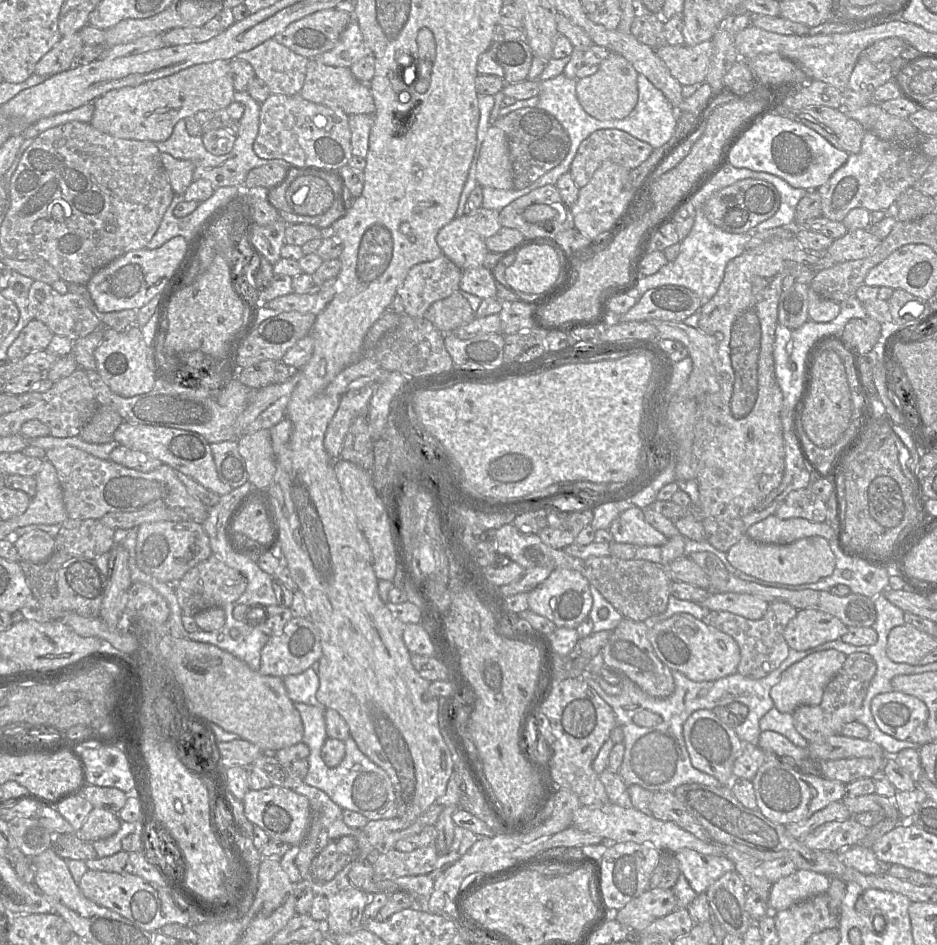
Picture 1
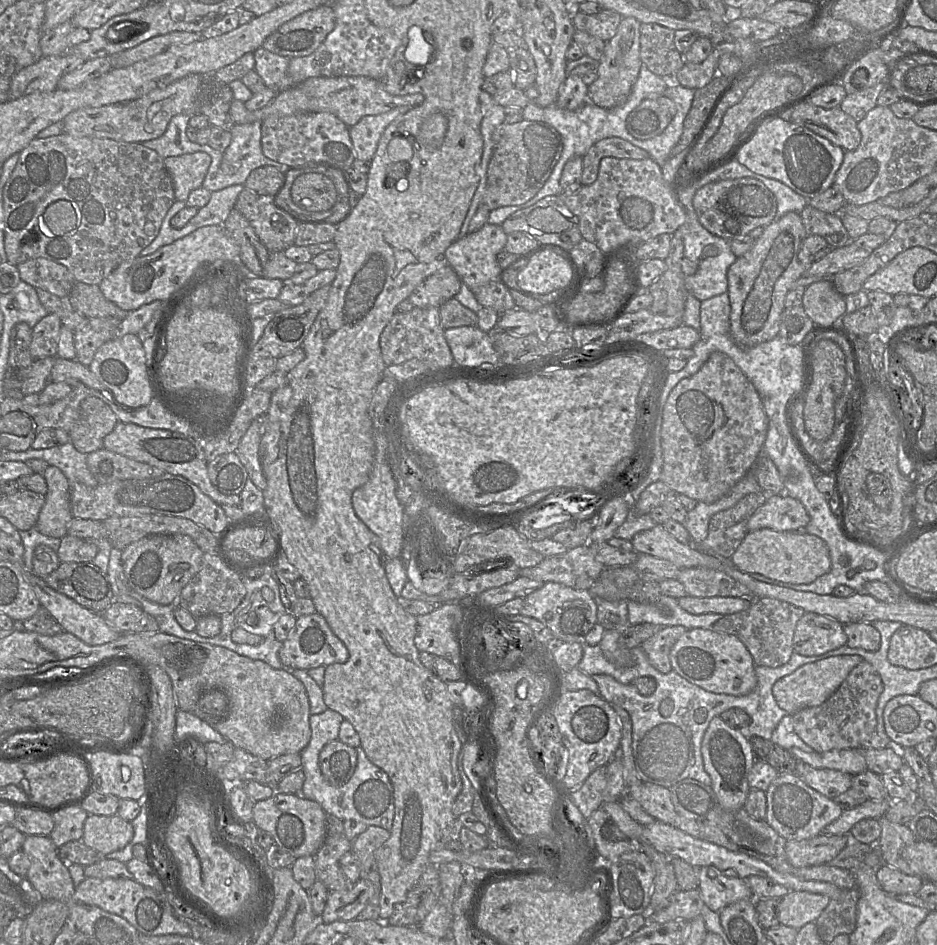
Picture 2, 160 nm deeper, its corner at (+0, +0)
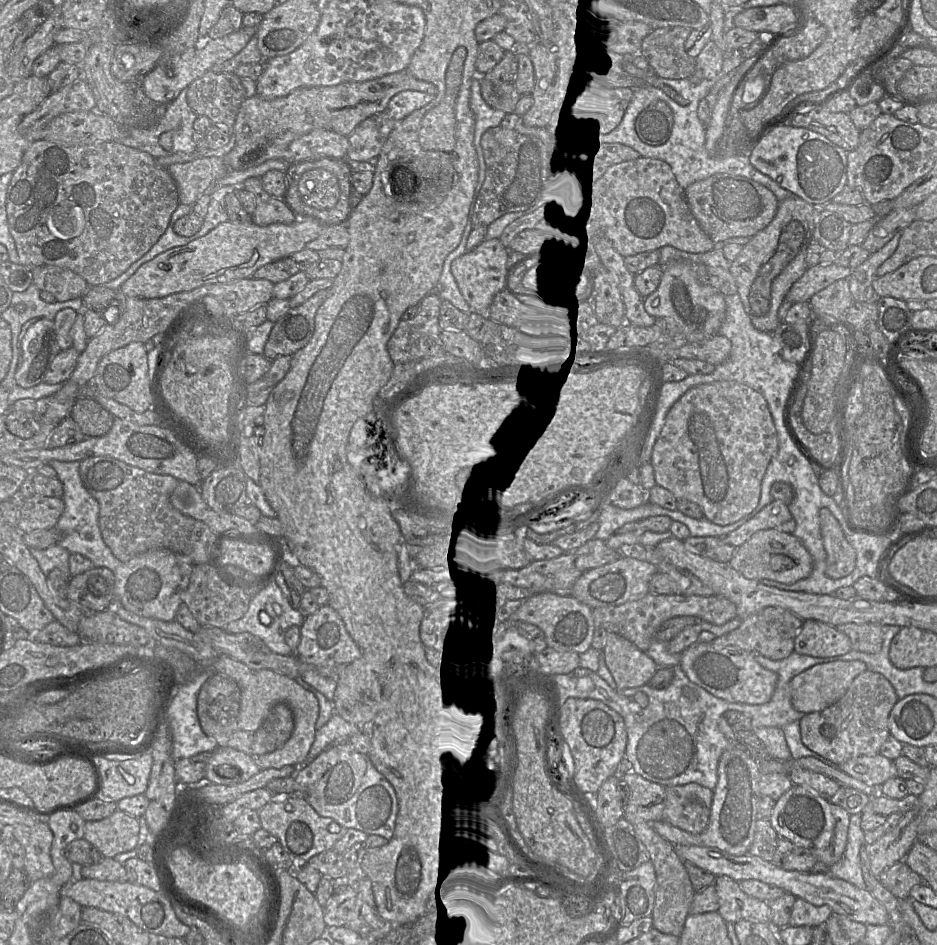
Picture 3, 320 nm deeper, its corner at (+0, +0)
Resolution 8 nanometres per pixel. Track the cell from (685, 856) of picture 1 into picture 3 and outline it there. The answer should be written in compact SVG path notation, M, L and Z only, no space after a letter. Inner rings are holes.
M716 876L714 886L719 900L718 913L725 922L735 924L741 920L770 923L768 902L744 893L738 882L728 876Z

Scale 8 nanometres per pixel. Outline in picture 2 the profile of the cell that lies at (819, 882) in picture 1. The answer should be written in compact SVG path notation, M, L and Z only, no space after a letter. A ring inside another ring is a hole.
M789 891L780 899L779 922L800 929L807 923L815 922L829 901L829 897L825 895L805 891Z

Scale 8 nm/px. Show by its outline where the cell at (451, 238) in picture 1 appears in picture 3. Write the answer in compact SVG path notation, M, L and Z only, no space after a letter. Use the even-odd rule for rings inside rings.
M499 238L485 239L473 250L454 259L451 263L451 272L473 312L488 316L495 296L509 289L510 250Z

